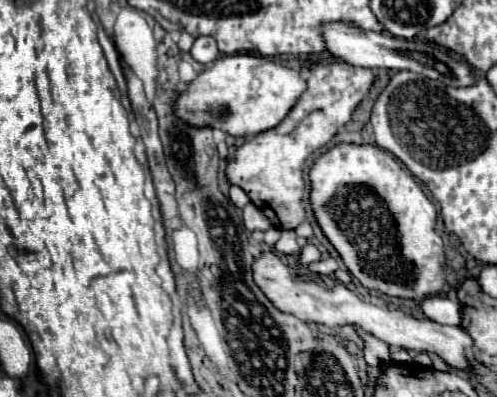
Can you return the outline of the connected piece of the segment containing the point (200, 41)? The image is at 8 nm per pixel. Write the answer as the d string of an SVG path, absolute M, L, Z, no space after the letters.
M198 36L190 48L190 56L200 64L210 66L218 58L216 40L212 40L212 36Z

